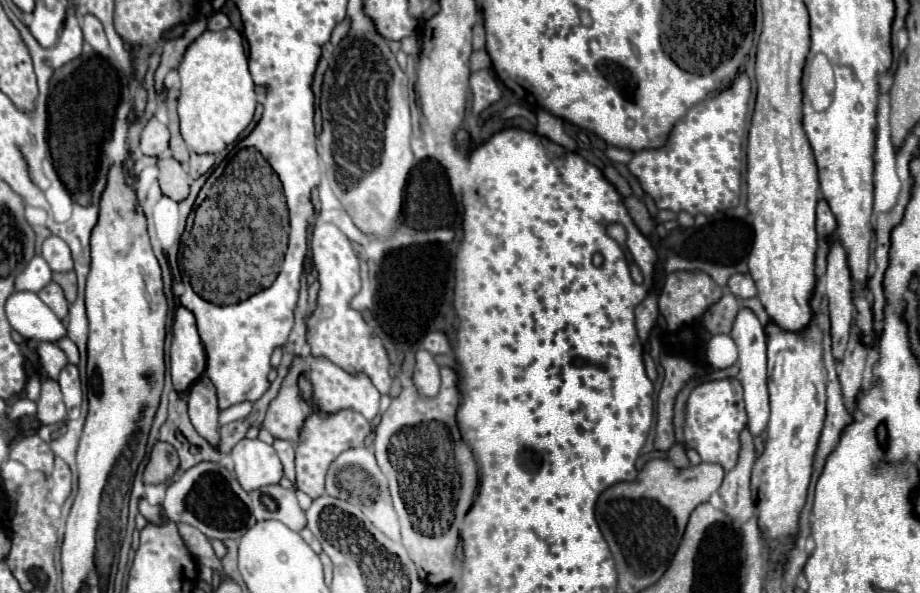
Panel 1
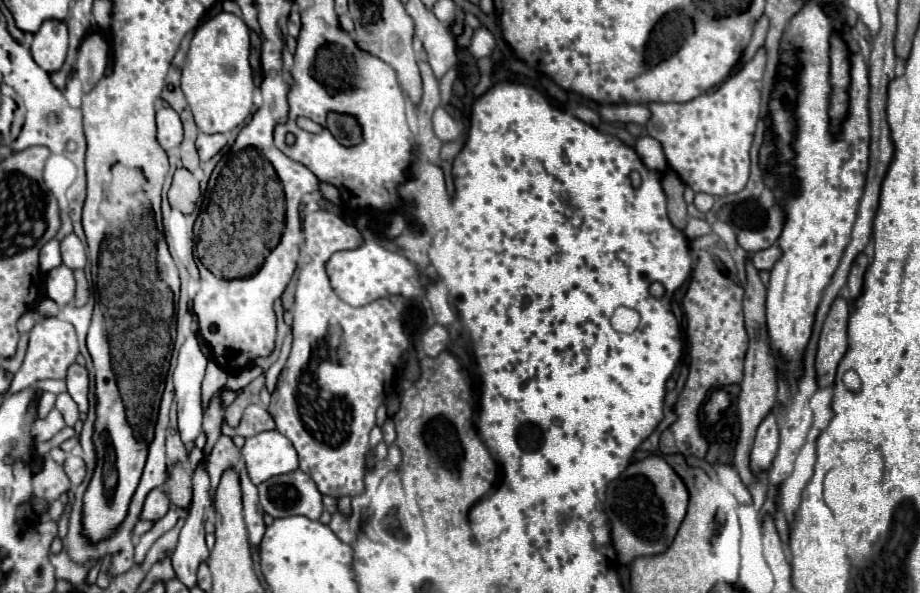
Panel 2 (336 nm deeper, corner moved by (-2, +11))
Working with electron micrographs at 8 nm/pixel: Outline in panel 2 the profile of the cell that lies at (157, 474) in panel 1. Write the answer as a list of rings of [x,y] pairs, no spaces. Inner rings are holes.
[[[174,463],[170,473],[168,473],[166,493],[168,493],[168,497],[174,505],[178,505],[178,507],[188,507],[190,505],[190,499],[192,499],[190,475],[180,463]]]

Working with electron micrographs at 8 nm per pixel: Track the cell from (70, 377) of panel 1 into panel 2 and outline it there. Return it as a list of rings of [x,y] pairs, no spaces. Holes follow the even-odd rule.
[[[78,363],[70,365],[68,375],[66,375],[66,385],[68,385],[68,393],[76,401],[80,413],[86,413],[88,411],[88,371]]]

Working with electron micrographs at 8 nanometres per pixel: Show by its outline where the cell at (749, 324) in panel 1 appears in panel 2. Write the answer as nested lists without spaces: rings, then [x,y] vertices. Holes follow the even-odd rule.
[[[768,413],[756,433],[756,441],[750,455],[752,469],[754,471],[768,469],[776,451],[778,451],[778,423],[776,423],[776,415]]]

